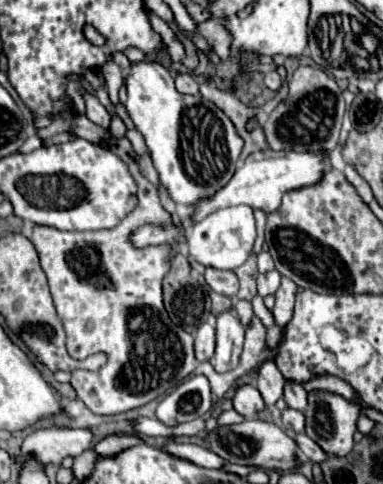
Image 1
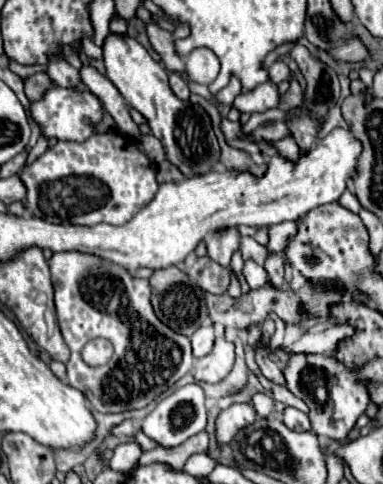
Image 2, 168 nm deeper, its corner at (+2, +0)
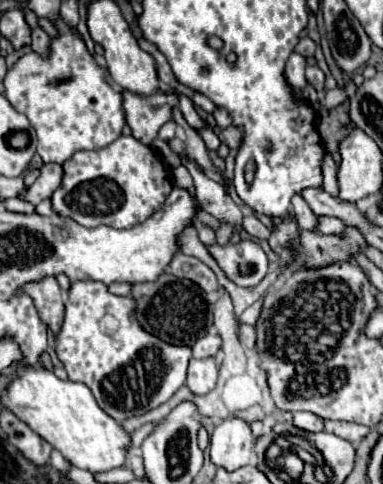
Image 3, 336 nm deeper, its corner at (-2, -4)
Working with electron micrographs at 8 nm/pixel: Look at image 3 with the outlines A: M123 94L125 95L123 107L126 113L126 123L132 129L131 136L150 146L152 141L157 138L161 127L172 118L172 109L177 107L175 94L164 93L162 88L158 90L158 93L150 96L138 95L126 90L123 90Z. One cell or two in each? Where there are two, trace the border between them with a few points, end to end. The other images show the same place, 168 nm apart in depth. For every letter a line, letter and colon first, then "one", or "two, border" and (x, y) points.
A: one

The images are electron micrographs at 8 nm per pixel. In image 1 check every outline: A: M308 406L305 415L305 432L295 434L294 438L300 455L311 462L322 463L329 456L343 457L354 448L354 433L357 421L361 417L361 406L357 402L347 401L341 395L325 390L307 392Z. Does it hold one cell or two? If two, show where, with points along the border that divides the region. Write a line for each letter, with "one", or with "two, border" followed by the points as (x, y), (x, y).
A: two, border (305, 432), (317, 443), (329, 455)

